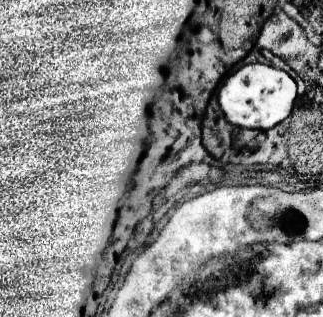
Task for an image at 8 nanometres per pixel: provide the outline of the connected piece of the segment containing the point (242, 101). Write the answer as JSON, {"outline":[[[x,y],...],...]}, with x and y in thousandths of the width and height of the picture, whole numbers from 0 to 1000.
{"outline":[[[783,199],[734,218],[721,237],[709,237],[684,281],[678,281],[678,331],[703,369],[709,388],[752,401],[752,407],[839,407],[876,375],[889,375],[907,350],[920,312],[920,268],[913,256],[870,218],[851,218],[839,205]]]}

